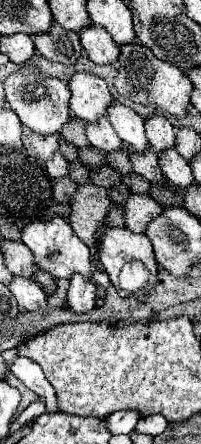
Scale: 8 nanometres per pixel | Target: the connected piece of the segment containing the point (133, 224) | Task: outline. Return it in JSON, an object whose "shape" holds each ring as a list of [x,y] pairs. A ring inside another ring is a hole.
{"shape":[[[131,195],[125,205],[125,225],[133,233],[145,233],[153,217],[159,217],[163,207],[149,195]]]}

